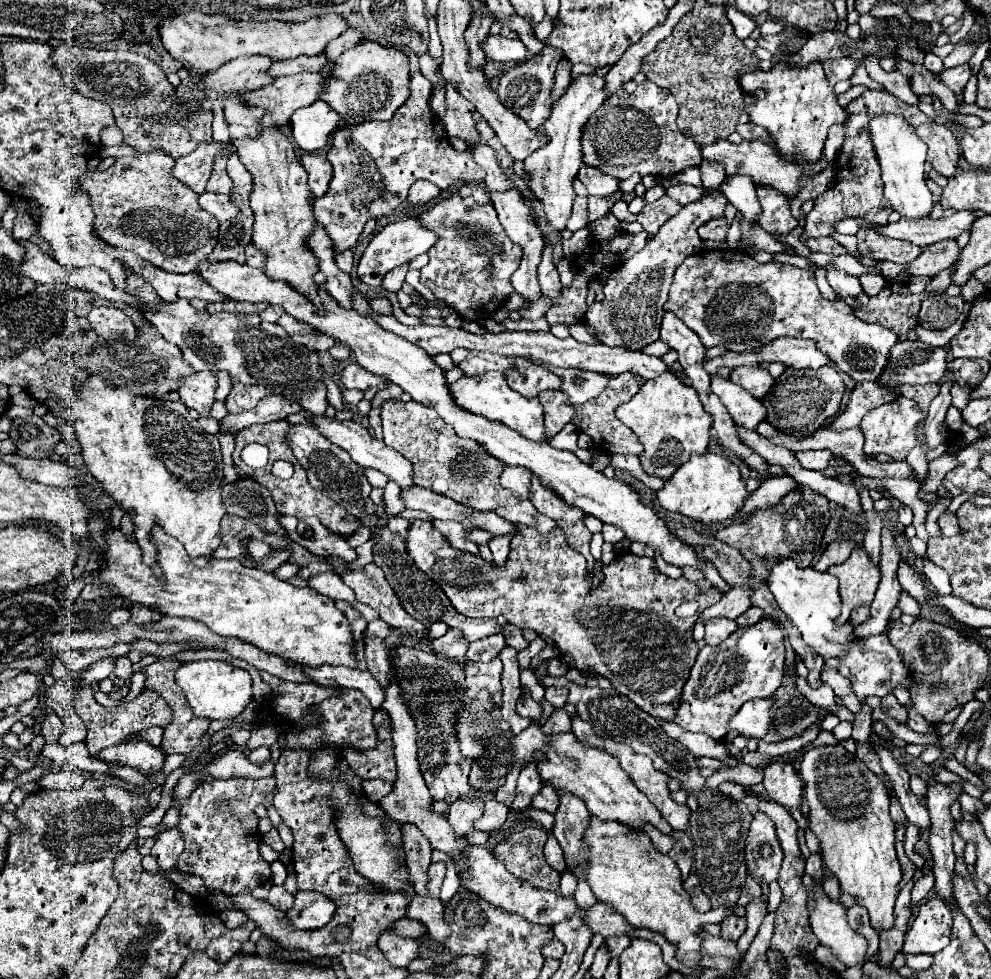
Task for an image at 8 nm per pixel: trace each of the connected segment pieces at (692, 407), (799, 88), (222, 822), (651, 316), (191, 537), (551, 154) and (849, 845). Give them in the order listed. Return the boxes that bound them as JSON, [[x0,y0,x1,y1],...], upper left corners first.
[[615,372,713,480],[741,58,847,164],[177,774,275,894],[585,190,727,350],[55,378,227,580],[525,74,607,230],[801,744,901,930]]

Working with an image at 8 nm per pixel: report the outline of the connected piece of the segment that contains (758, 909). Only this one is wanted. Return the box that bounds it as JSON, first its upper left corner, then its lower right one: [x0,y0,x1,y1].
[737,894,767,956]

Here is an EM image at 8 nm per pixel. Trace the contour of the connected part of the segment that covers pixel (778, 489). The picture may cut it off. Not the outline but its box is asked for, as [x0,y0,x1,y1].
[739,474,801,516]

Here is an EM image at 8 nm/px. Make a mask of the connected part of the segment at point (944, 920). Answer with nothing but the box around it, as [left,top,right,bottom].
[903,894,953,954]

